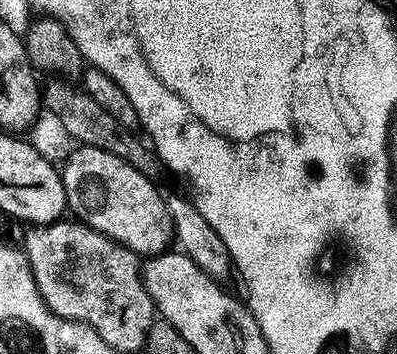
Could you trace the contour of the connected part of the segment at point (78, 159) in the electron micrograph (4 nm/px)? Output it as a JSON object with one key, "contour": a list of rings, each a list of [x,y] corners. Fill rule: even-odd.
{"contour":[[[76,146],[62,164],[62,175],[67,211],[73,212],[71,215],[79,223],[109,236],[140,258],[169,251],[174,233],[168,201],[164,196],[160,197],[160,188],[130,166],[129,162],[105,149]]]}

